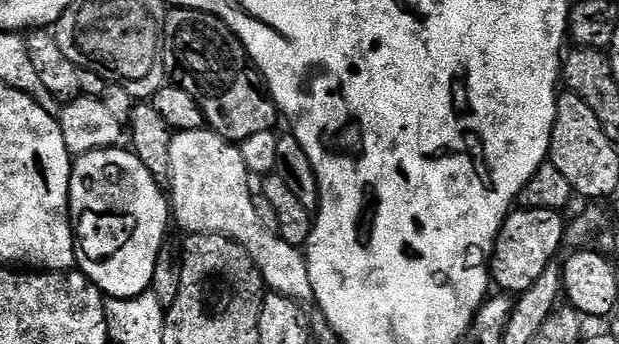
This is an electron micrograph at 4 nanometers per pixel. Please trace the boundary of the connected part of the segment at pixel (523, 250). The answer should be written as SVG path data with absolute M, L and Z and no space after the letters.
M516 208L505 219L505 223L501 227L501 231L495 240L495 250L491 252L489 262L489 272L492 282L502 292L508 295L518 295L529 291L529 287L533 287L533 283L537 283L537 279L545 271L545 267L549 267L556 260L555 256L562 250L565 245L565 217L563 213L557 211L545 211L544 209L524 209Z

